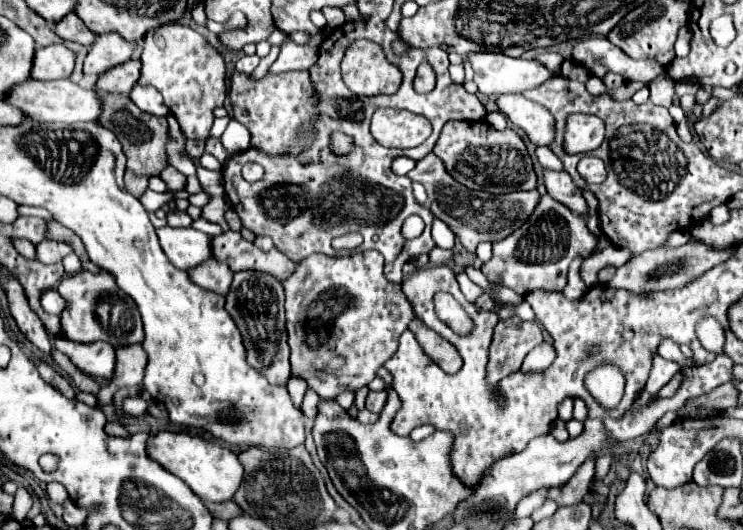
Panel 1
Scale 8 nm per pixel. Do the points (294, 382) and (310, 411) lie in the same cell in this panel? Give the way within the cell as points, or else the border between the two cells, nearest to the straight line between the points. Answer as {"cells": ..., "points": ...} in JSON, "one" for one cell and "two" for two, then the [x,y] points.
{"cells":"two","points":[[300,408],[301,403],[303,402],[303,397],[305,396],[308,387]]}

